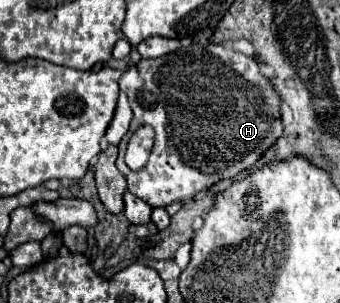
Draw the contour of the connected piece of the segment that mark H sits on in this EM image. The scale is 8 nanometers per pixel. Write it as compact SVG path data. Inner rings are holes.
M192 45L158 59L142 59L120 77L120 91L126 93L134 117L130 131L118 145L120 153L116 165L128 181L128 191L138 195L152 207L166 207L174 201L190 199L194 193L204 191L222 179L236 177L240 171L252 167L260 159L260 155L282 135L278 113L280 99L274 93L270 81L260 73L260 63L254 57L226 51L222 45ZM142 123L154 127L156 141L148 163L140 171L132 171L124 163L124 153L132 133Z

